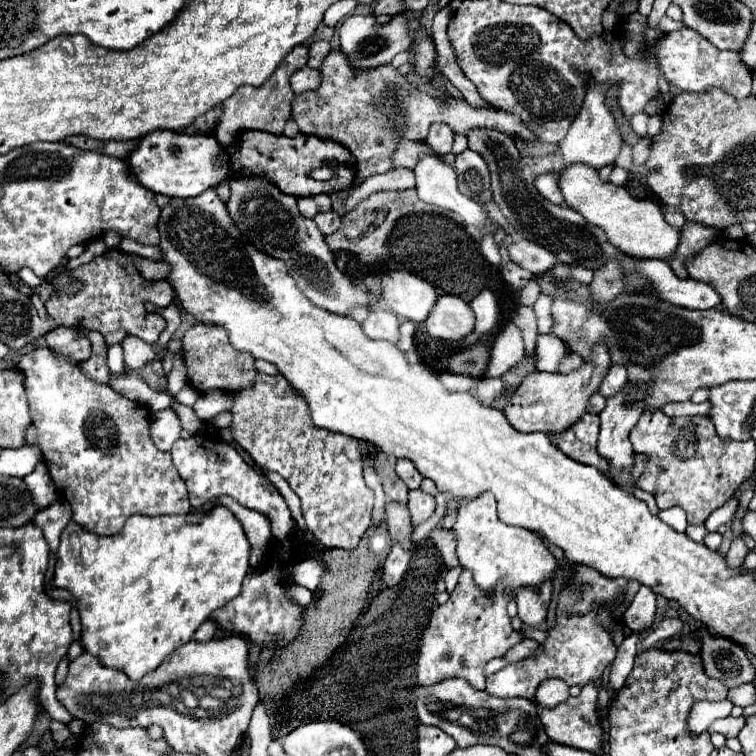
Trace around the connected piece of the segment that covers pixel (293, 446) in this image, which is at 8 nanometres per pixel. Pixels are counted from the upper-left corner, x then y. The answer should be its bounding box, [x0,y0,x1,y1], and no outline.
[233,374,373,550]

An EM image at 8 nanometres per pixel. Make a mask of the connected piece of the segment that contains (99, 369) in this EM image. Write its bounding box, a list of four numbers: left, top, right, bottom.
[81,332,109,382]

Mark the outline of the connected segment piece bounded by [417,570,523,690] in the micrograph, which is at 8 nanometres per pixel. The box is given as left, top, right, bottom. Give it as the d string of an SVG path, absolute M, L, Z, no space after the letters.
M463 570L455 590L451 592L451 598L433 612L429 626L423 634L423 642L417 658L419 686L439 684L439 680L445 678L465 678L475 690L485 690L485 674L483 674L485 664L497 656L503 656L513 644L523 640L523 636L511 628L511 616L507 614L507 604L511 600L513 598L507 596L507 588L495 588L495 592L481 592L481 588L473 582L473 572Z

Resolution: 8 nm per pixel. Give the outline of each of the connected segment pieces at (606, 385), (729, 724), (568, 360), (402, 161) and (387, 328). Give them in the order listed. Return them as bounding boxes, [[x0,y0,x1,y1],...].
[[599,366,627,398],[709,716,745,738],[559,352,583,374],[393,140,441,168],[363,308,399,344]]

